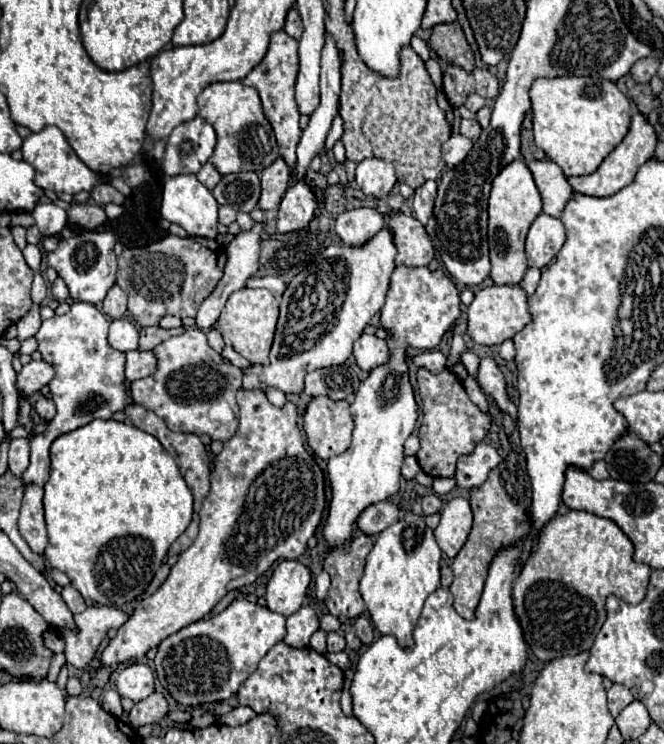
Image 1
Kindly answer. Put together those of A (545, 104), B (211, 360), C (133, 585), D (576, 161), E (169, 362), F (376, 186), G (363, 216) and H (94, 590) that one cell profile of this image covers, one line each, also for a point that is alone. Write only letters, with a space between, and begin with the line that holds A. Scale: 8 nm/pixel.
A D
B E
C H
F
G

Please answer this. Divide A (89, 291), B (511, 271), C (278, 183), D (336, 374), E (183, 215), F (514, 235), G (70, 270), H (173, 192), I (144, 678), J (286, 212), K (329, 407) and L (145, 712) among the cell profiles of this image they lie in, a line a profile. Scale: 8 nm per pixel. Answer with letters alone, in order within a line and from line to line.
A G
B F
C
D
E H
I
J
K
L

